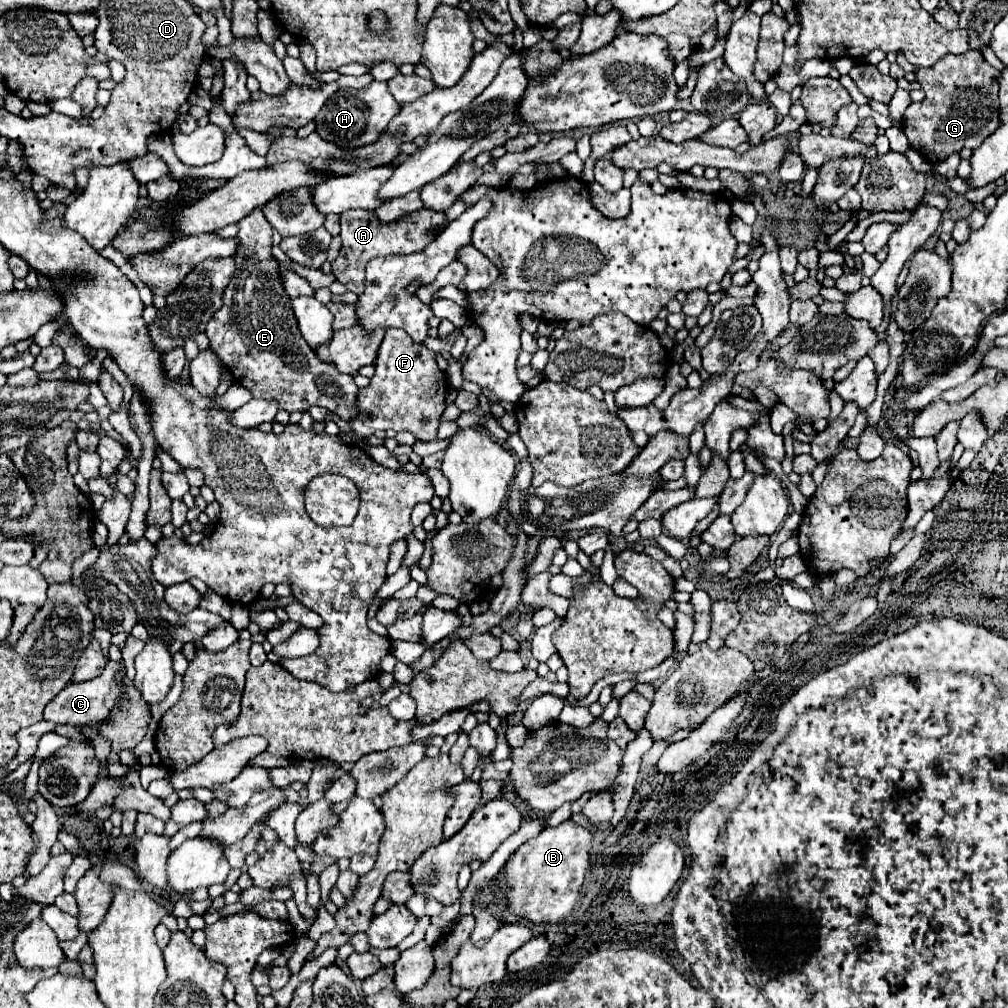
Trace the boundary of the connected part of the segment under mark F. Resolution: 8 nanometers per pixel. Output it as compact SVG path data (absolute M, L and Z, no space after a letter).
M388 329L378 349L376 373L370 385L358 393L358 409L364 415L358 415L350 425L362 437L394 429L410 431L420 441L436 441L448 391L450 383L436 363L436 353L412 341L402 329Z

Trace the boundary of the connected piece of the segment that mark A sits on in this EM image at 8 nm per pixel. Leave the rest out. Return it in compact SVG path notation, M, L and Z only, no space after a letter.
M350 209L340 215L340 237L342 237L342 251L332 261L332 273L336 279L346 285L348 291L360 295L364 291L364 267L370 259L382 257L382 255L396 255L396 253L414 253L422 251L426 245L430 245L436 237L436 225L444 221L444 213L432 211L432 209L420 209L414 213L408 213L392 223L380 221L374 213L364 209Z

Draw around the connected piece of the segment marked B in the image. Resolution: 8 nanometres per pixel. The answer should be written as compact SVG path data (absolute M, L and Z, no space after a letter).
M572 819L558 827L546 827L536 839L520 845L504 865L504 873L508 873L510 891L506 895L510 899L510 911L526 915L532 925L552 925L570 915L580 895L586 869L590 869L590 847L592 835Z

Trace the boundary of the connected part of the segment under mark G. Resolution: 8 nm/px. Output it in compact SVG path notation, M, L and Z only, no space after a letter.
M980 51L946 55L928 69L918 69L918 83L926 93L922 103L914 103L902 117L902 131L910 147L930 163L944 161L960 149L976 149L992 135L998 125L998 79L1000 73L990 67Z

